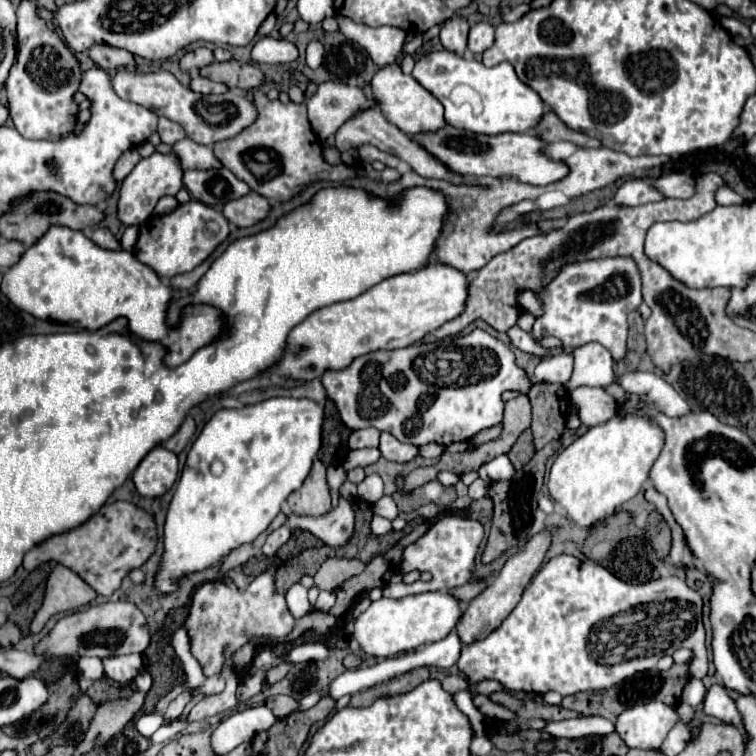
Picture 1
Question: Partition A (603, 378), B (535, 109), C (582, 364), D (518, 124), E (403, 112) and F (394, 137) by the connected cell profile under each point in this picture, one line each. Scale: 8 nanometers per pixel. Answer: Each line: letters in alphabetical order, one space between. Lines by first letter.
A C
B D
E
F

